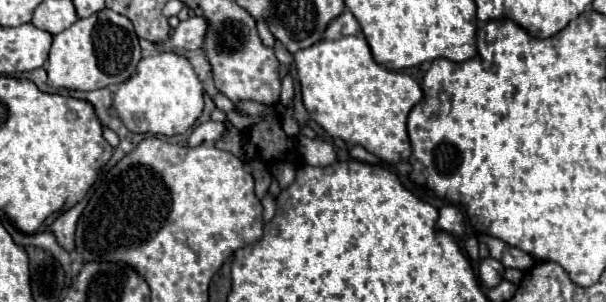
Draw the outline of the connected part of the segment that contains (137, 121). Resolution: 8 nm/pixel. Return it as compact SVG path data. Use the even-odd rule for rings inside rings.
M172 51L142 57L136 75L118 85L114 93L114 109L122 123L132 133L150 135L180 135L188 131L204 109L204 91L190 61Z

